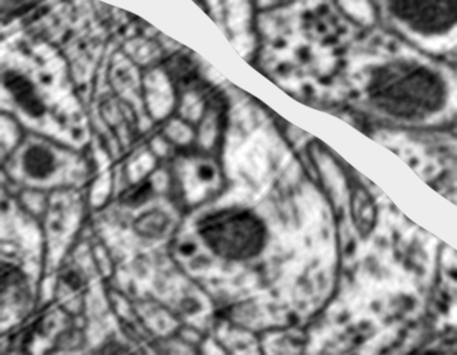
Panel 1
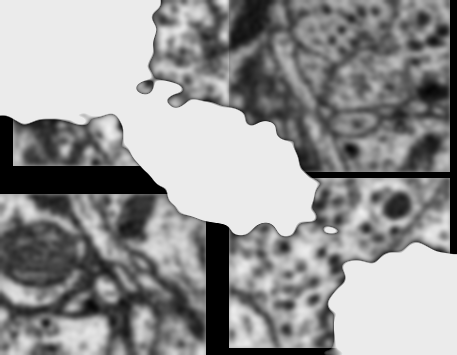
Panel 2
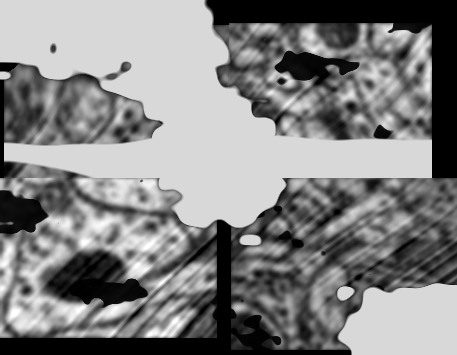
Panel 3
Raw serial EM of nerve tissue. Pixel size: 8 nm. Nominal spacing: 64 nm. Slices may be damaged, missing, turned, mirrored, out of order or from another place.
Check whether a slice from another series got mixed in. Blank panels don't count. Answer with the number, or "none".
2

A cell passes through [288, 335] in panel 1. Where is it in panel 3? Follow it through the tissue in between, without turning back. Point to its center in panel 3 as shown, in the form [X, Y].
[83, 112]

